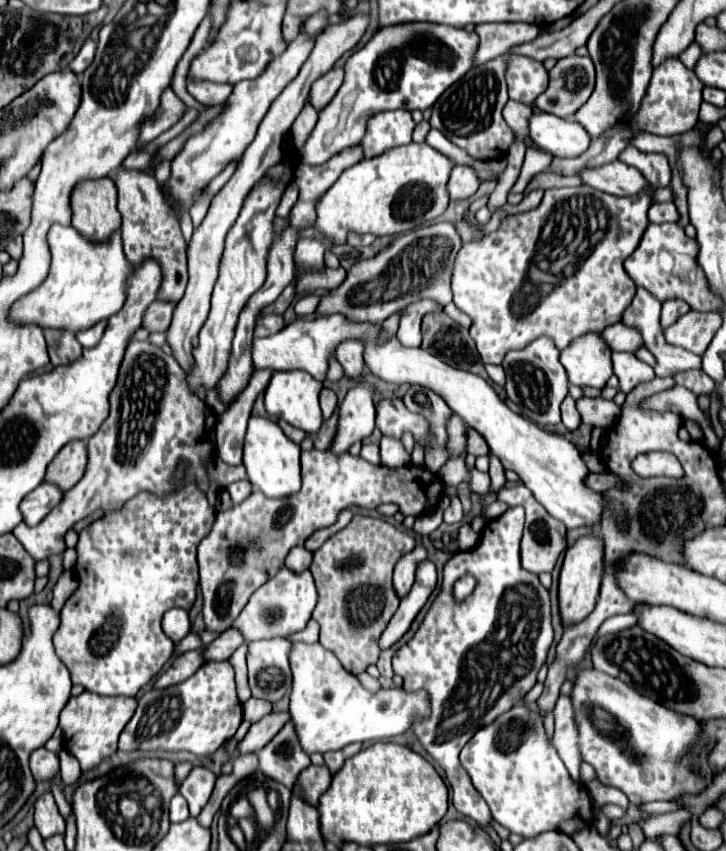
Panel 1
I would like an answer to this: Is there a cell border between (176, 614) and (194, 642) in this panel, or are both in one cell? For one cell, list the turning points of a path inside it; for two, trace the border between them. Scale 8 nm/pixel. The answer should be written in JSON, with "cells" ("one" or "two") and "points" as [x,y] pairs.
{"cells":"two","points":[[175,644],[178,644],[182,639],[184,639],[184,637],[186,637],[186,635],[189,635],[191,632]]}

